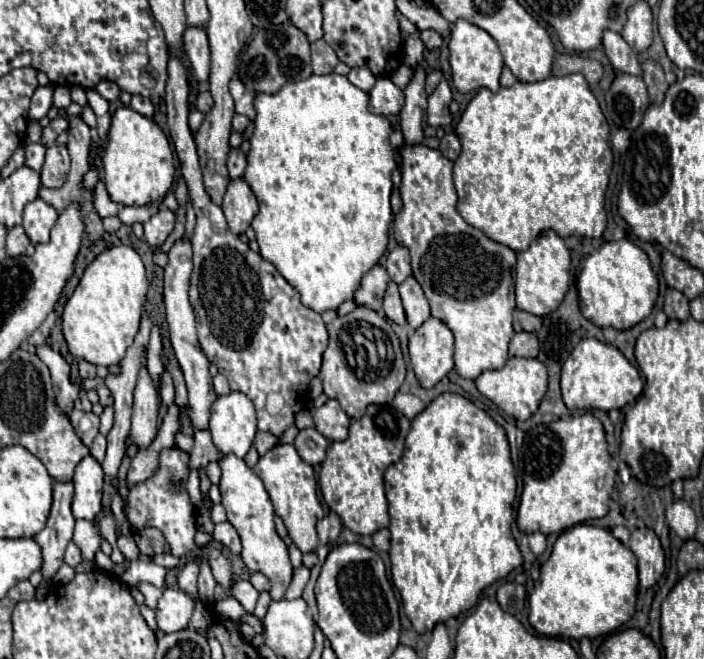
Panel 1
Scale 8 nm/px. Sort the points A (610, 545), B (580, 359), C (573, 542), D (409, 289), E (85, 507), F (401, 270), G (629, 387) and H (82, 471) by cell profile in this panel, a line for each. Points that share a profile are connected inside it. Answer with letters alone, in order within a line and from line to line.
A C
B G
D
E H
F

